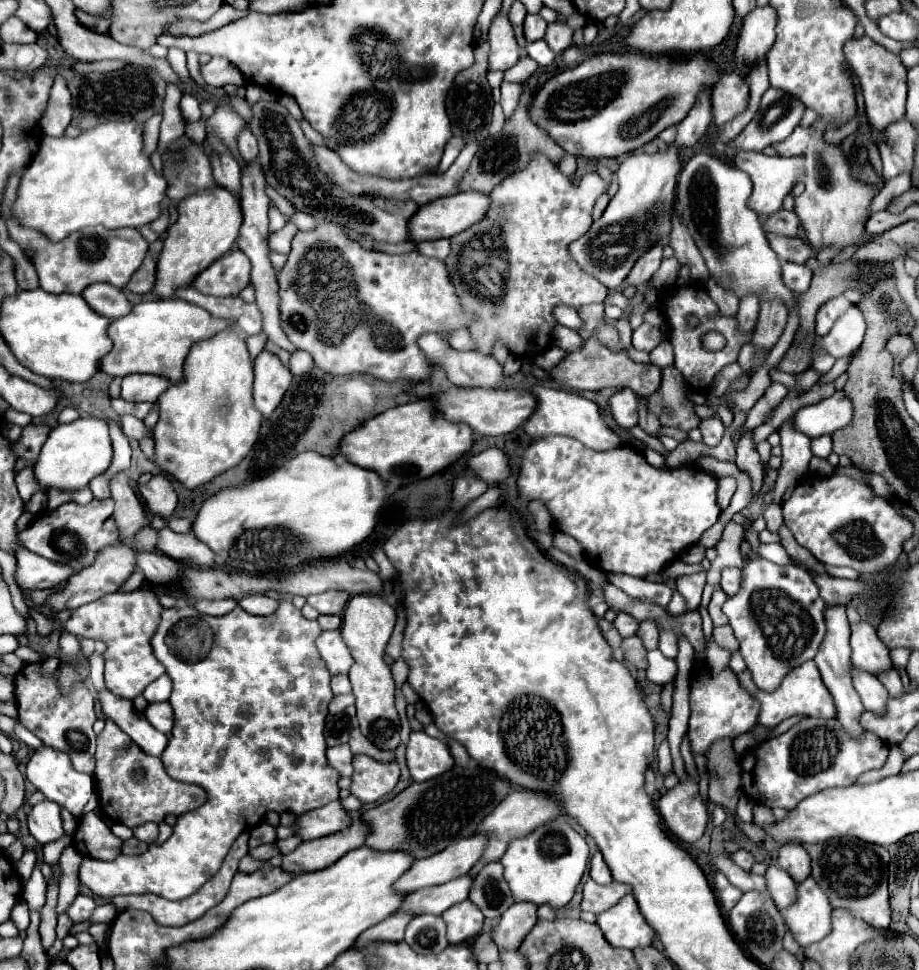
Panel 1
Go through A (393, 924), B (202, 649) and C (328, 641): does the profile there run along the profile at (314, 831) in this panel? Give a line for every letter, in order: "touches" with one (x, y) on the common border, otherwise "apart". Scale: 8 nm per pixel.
A: apart
B: touches (318, 807)
C: apart

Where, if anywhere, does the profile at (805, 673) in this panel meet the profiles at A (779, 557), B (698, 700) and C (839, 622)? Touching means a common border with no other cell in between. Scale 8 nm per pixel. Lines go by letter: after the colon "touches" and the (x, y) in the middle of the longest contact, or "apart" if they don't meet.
A: apart
B: touches (752, 695)
C: touches (826, 687)

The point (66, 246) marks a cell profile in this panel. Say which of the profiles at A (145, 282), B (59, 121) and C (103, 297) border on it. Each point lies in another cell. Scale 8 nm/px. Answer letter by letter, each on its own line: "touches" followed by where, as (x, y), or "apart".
A: touches (137, 267)
B: apart
C: touches (101, 282)

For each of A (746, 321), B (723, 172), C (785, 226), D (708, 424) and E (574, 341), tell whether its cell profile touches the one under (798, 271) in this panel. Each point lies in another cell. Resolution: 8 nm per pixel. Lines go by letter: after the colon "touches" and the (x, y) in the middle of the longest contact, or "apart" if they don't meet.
A: apart
B: touches (784, 282)
C: apart
D: apart
E: apart

